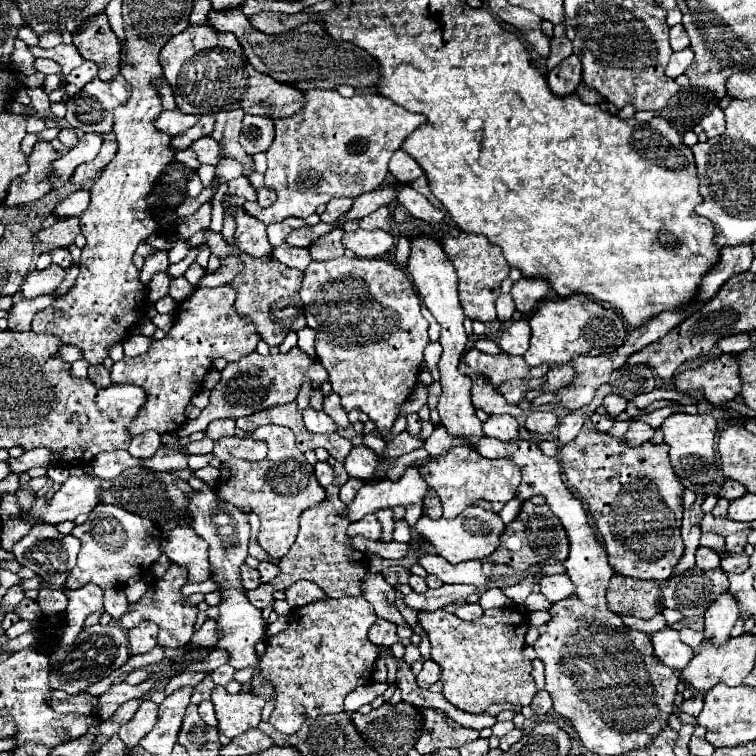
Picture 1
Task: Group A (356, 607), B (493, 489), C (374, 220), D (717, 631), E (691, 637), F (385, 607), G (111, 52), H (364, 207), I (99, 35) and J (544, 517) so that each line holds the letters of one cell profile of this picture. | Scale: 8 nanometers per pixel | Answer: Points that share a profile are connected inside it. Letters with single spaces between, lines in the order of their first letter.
A
B
C
D
E
F
G I
H
J

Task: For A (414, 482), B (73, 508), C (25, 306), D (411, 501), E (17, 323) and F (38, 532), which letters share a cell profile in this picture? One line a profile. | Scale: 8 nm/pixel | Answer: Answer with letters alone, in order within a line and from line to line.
A D
B
C E
F

